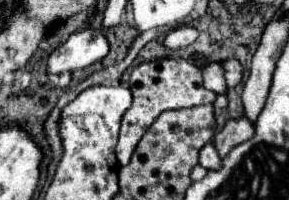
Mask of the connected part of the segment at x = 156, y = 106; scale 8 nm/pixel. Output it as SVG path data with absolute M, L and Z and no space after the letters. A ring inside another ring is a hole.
M158 59L158 61L148 61L140 63L134 67L130 75L130 89L134 103L132 107L124 113L122 117L122 127L120 127L120 139L116 145L116 157L120 165L128 165L130 157L142 139L142 135L148 131L148 127L154 123L154 119L168 109L184 109L184 107L196 107L204 103L212 103L216 99L214 93L202 87L202 71L186 61L186 59Z

